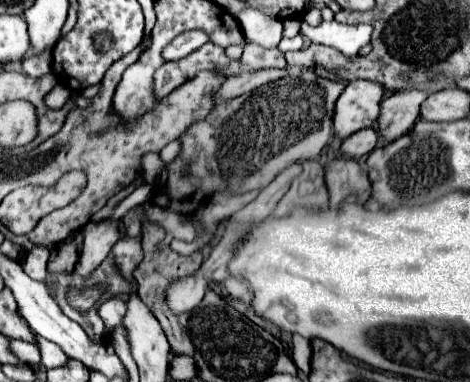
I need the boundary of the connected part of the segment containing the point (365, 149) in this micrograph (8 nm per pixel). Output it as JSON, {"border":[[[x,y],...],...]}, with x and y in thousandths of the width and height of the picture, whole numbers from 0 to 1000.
{"border":[[[770,338],[753,353],[745,353],[740,364],[728,369],[728,406],[732,411],[745,411],[745,416],[757,416],[757,411],[770,411],[770,406],[783,406],[804,374],[804,348],[796,338]]]}

